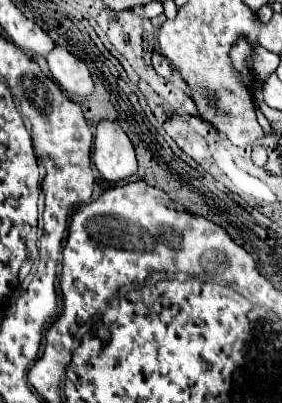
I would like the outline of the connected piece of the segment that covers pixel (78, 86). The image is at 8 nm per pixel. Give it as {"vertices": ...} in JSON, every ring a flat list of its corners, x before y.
{"vertices":[[55,45,51,53,47,53,47,65,51,69,53,79,69,97,89,97,93,93,93,81,87,71,87,65,71,55,65,47]]}

